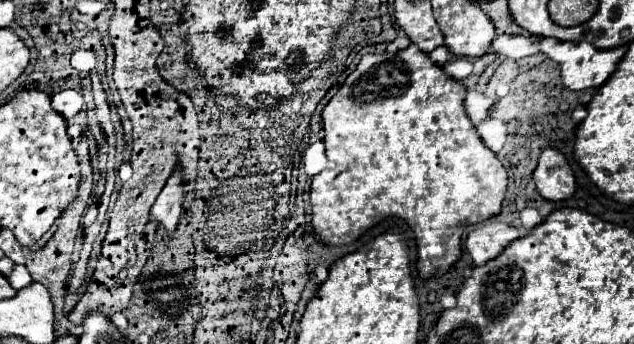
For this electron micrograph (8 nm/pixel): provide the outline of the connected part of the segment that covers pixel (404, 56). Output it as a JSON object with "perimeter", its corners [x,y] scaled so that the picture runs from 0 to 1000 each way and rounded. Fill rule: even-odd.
{"perimeter":[[[644,134],[640,145],[631,145],[625,157],[577,157],[571,163],[565,198],[546,227],[546,238],[536,250],[533,273],[527,273],[527,285],[514,302],[514,314],[508,320],[508,372],[514,384],[511,395],[511,419],[514,419],[514,453],[517,453],[517,488],[508,494],[502,512],[492,517],[492,552],[489,552],[489,599],[492,599],[492,674],[502,686],[502,698],[514,715],[539,715],[539,709],[555,709],[562,703],[577,669],[590,663],[593,651],[599,651],[609,634],[631,634],[644,651],[644,663],[653,674],[653,698],[656,698],[656,721],[659,721],[659,750],[656,750],[656,785],[659,802],[666,814],[675,814],[681,802],[697,802],[703,797],[722,756],[729,738],[729,680],[735,657],[763,645],[782,622],[789,622],[792,610],[792,587],[798,570],[798,541],[801,541],[801,506],[798,488],[792,483],[792,471],[782,459],[782,448],[763,424],[763,413],[757,407],[751,372],[744,366],[735,320],[732,320],[732,279],[735,279],[735,256],[707,227],[703,209],[697,198],[691,198],[688,186],[681,186],[678,163],[662,151],[659,134]]]}

